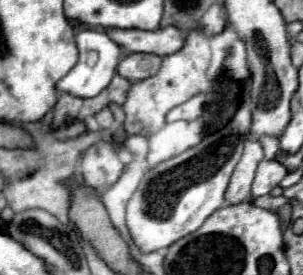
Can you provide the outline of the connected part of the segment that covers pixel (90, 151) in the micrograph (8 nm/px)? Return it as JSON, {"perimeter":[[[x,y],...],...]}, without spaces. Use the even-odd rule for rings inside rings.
{"perimeter":[[[96,143],[88,147],[80,161],[80,177],[82,183],[96,193],[112,187],[124,171],[124,165],[116,157],[116,151],[110,143]]]}

